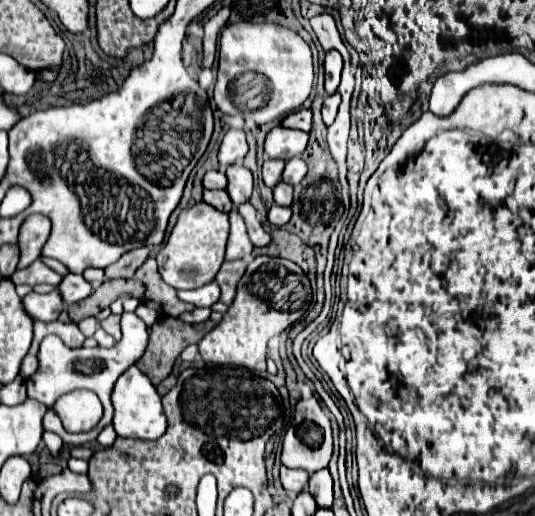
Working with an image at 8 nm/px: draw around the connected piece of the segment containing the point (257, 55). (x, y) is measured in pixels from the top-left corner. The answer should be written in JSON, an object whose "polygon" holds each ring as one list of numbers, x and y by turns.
{"polygon":[[232,23,220,33,218,79,214,101,226,115,242,115,256,123,270,123,300,109,312,91,314,71,308,43,294,31,274,23]]}

